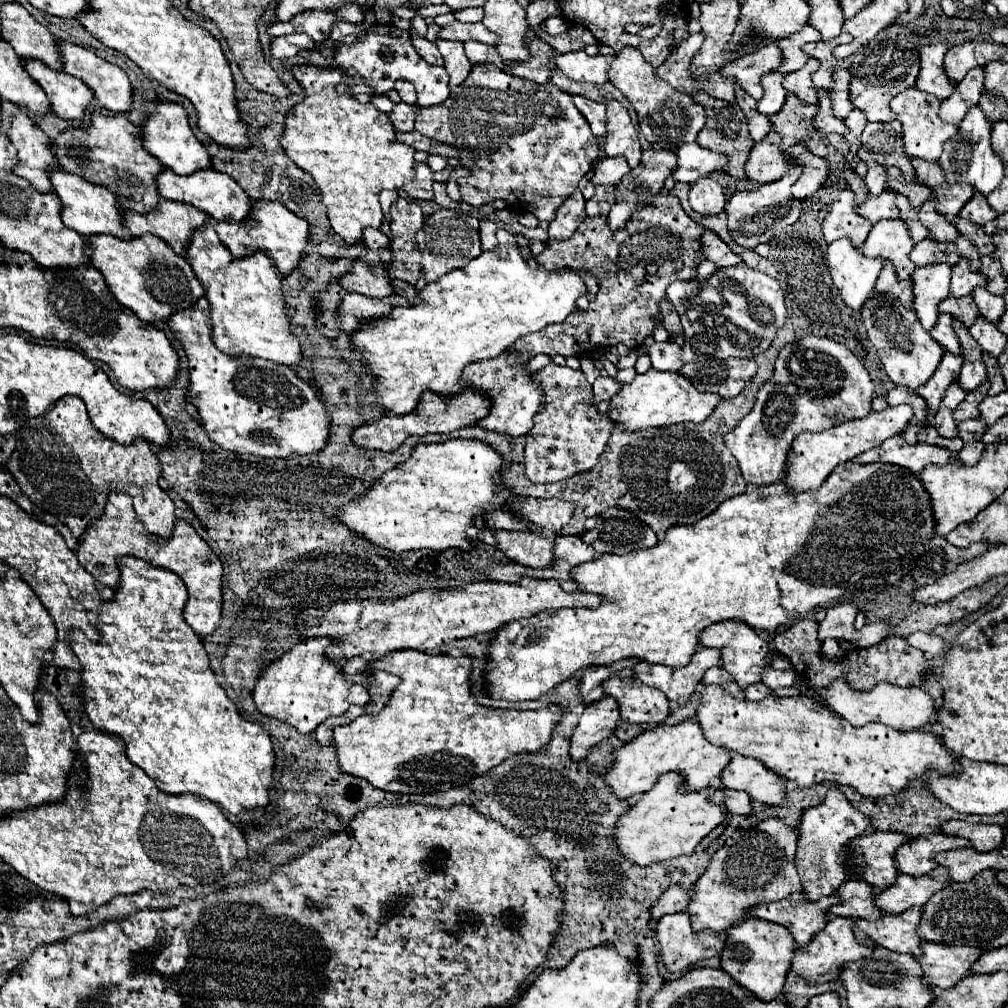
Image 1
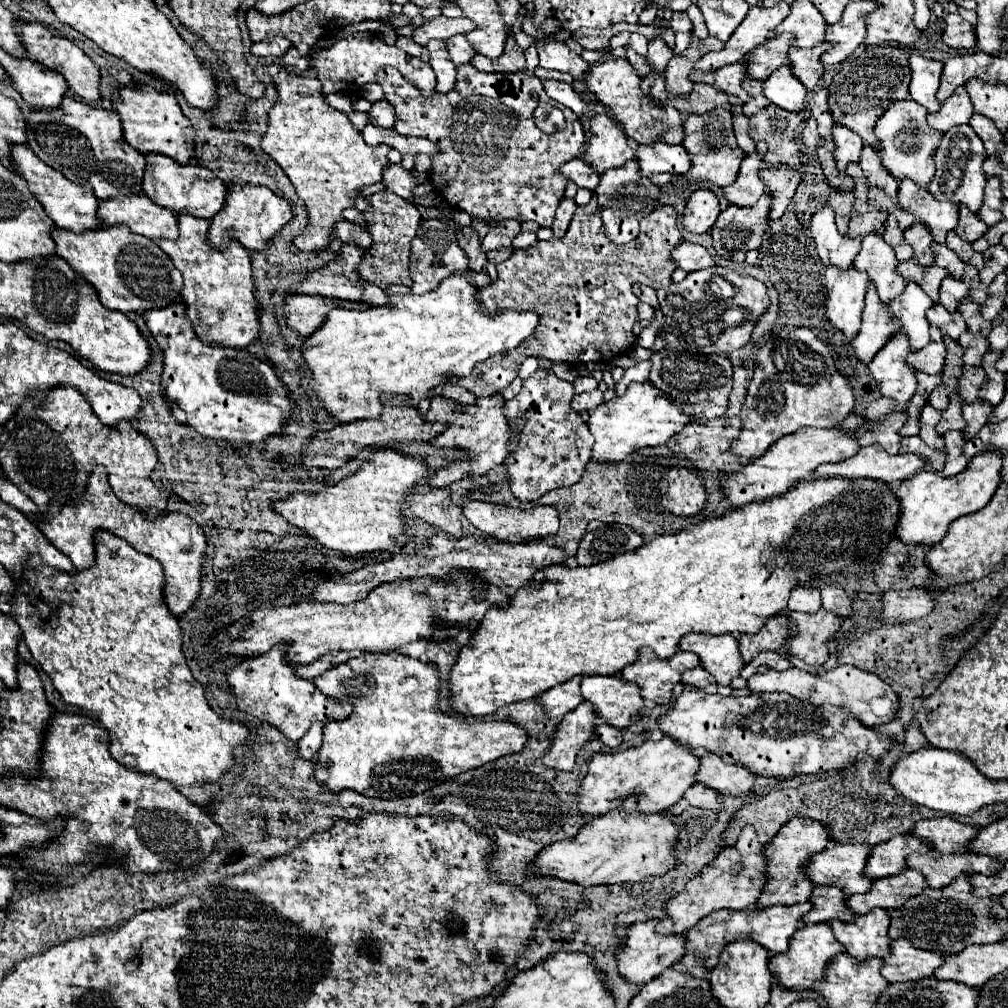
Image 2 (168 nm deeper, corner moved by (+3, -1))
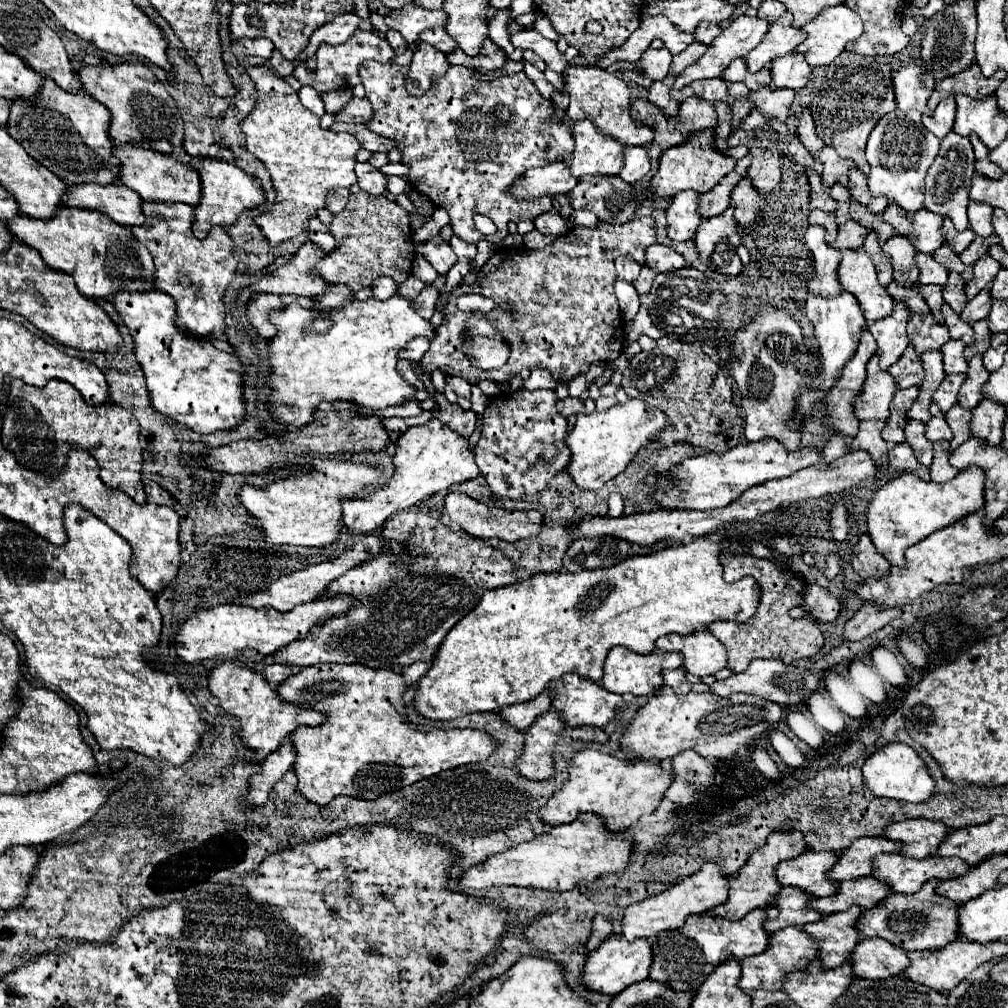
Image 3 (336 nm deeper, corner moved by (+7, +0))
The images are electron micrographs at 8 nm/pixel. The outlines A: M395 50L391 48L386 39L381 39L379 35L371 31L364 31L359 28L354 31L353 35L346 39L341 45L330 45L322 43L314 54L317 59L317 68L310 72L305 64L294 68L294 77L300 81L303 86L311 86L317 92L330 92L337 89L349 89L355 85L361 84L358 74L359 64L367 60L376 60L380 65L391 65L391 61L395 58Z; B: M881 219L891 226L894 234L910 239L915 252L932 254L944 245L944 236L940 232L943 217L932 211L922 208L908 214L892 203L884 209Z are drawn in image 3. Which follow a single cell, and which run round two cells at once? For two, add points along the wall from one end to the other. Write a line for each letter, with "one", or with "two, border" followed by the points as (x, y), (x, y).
A: one
B: one

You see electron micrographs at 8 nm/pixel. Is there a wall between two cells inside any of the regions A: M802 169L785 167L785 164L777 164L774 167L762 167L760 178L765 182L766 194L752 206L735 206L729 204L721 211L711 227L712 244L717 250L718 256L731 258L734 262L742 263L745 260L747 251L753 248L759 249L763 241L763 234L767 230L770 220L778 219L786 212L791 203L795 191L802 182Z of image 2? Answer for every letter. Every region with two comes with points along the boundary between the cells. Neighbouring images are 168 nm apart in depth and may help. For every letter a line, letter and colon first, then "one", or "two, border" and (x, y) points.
A: two, border (766, 193), (771, 197), (769, 215), (772, 218)

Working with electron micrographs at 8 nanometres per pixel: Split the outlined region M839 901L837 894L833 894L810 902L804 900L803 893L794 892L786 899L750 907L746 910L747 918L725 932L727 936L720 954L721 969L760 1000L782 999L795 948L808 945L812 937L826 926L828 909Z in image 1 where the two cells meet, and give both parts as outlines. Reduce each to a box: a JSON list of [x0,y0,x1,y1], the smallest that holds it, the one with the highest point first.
[[746,892,839,948],[720,916,797,1002]]

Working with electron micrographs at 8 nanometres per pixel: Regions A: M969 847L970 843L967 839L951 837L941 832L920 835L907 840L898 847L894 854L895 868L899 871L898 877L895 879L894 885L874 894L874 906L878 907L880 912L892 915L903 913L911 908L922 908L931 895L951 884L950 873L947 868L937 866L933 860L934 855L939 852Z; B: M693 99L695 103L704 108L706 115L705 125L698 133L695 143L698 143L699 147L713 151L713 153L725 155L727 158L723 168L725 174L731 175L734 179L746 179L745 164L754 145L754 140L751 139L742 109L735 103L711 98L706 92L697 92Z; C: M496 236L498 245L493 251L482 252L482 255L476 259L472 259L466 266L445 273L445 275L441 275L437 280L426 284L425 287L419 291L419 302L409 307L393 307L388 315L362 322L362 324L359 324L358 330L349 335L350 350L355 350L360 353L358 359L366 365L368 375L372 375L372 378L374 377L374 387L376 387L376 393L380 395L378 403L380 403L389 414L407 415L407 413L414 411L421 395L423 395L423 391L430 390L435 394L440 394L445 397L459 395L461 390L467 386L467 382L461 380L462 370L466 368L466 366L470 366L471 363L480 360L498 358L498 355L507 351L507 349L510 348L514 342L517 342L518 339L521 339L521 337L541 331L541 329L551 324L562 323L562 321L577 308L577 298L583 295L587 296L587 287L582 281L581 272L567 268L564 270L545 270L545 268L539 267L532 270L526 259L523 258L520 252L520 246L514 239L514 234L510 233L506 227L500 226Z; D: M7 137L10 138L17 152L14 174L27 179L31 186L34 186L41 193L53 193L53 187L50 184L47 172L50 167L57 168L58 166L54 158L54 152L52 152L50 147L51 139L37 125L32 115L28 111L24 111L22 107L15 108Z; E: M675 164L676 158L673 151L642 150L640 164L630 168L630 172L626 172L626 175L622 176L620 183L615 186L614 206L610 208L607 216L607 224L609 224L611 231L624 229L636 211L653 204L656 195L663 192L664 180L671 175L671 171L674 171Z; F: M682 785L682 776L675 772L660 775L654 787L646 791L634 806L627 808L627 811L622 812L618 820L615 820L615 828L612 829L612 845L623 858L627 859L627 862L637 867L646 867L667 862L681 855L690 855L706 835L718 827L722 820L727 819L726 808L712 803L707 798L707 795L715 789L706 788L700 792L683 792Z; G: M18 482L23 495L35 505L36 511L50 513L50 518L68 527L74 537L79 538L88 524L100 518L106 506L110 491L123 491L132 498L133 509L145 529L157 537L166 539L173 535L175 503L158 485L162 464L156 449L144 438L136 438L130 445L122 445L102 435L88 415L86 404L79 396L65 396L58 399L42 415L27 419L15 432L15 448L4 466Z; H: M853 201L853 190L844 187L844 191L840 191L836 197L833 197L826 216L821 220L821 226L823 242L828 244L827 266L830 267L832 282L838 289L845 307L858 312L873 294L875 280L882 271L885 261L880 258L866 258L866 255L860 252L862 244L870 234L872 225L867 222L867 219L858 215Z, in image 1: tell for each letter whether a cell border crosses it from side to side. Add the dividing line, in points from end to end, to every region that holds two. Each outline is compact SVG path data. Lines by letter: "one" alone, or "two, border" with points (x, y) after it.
A: two, border (936, 866), (928, 873), (920, 876), (899, 874)
B: one
C: one
D: one
E: one
F: one
G: one
H: two, border (828, 244), (837, 238), (846, 238), (859, 250)

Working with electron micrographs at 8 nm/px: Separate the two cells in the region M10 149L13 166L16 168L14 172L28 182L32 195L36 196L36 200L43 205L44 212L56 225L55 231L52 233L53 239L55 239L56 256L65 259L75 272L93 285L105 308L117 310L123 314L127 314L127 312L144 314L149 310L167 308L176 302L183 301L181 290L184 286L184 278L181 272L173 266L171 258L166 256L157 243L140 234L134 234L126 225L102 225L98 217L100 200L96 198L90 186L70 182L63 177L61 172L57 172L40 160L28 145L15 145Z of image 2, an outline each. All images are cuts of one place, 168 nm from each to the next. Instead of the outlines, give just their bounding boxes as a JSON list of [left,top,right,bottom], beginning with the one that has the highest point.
[[10,145,102,234],[52,225,184,314]]

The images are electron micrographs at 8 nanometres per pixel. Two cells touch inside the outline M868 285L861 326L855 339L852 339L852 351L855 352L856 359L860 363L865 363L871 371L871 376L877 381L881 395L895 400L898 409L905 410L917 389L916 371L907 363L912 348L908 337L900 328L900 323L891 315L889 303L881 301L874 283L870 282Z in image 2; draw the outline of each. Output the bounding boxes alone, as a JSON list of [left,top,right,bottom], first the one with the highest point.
[[852,282,900,365],[867,328,917,409]]

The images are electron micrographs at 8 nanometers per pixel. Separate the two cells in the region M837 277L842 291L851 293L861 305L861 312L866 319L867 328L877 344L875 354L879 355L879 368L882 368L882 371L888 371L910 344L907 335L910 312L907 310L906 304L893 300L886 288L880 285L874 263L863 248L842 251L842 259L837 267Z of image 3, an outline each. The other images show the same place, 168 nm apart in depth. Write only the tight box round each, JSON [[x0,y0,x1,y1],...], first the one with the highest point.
[[837,248,896,322],[867,302,910,371]]

